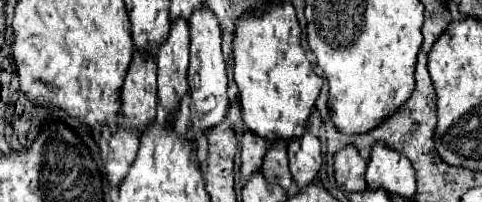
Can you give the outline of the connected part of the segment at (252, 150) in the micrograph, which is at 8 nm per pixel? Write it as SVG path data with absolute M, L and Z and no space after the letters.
M244 130L242 134L242 144L240 144L240 174L242 180L246 180L252 172L260 170L262 166L262 156L268 150L268 142L264 142L264 138L256 138L256 134L248 134L248 130Z

